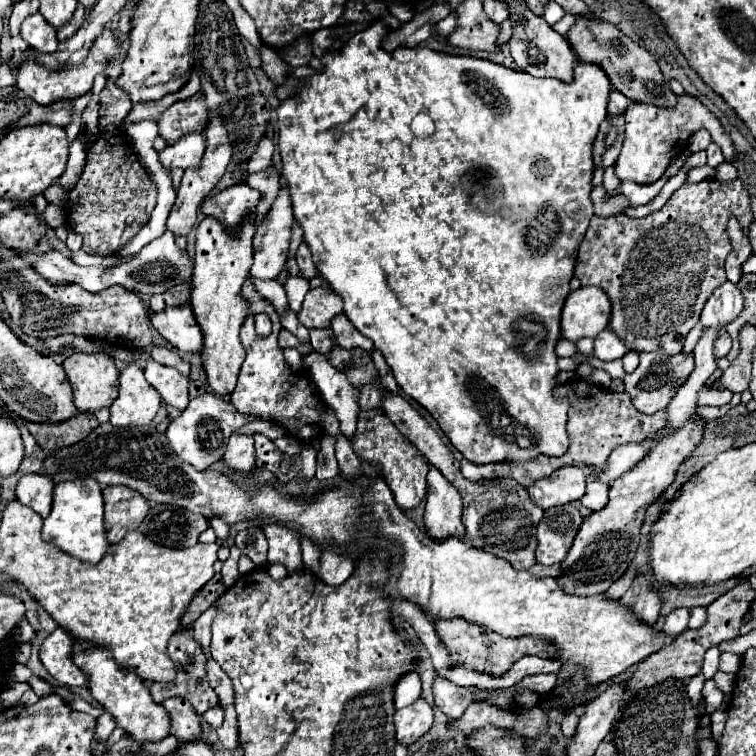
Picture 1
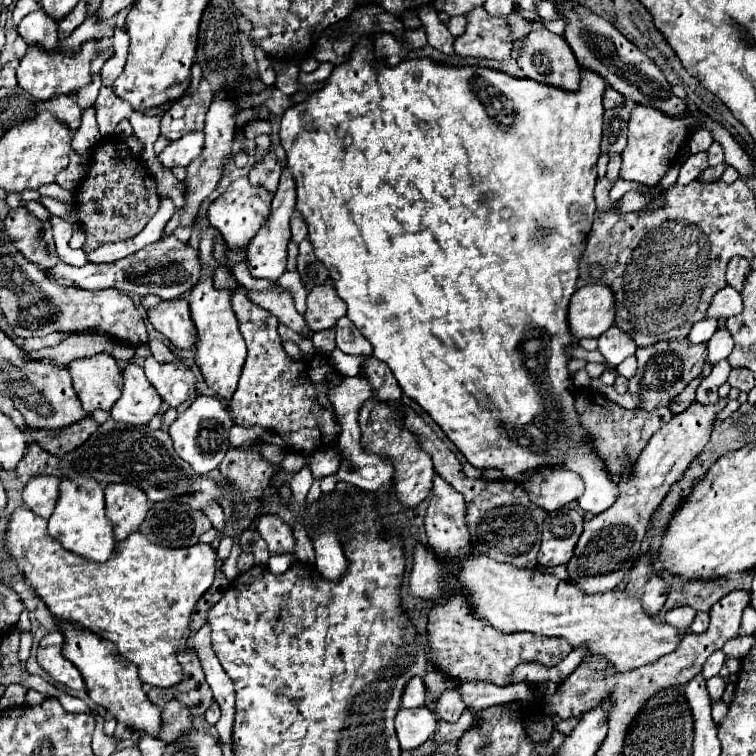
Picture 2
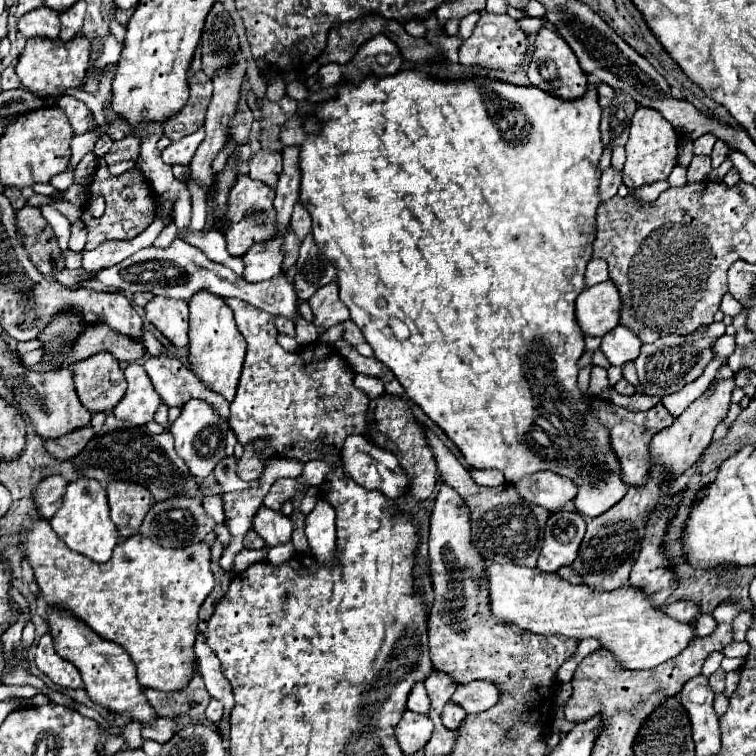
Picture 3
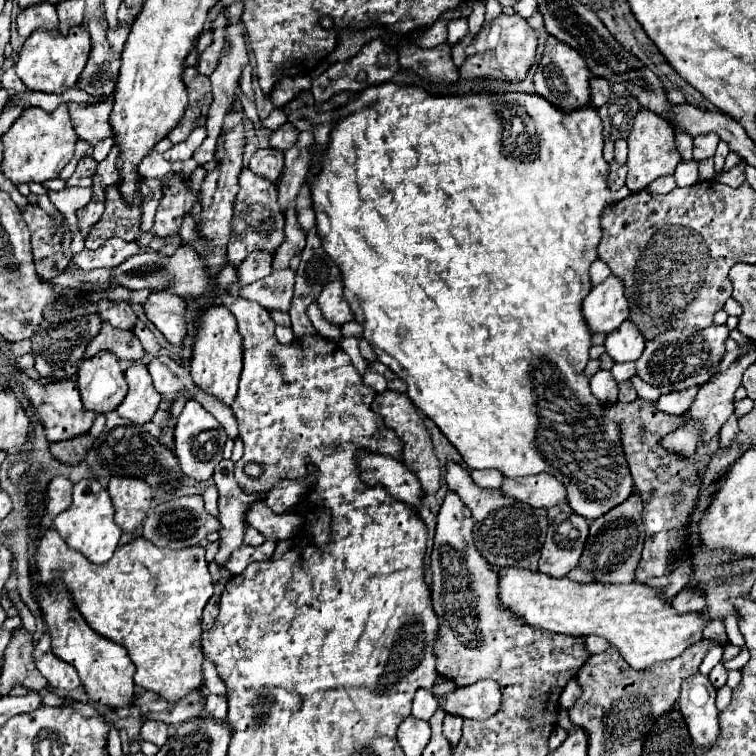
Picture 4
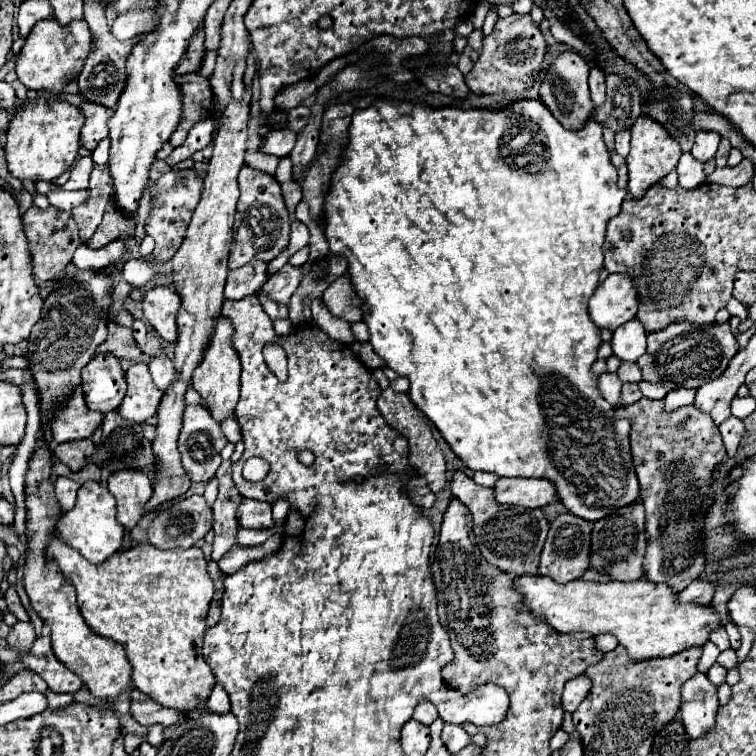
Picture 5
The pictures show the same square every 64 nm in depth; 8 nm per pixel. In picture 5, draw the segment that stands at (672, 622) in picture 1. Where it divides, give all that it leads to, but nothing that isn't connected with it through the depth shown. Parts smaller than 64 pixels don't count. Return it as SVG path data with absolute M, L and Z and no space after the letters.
M698 578L698 580L692 580L692 582L688 584L688 588L684 588L684 590L678 594L678 598L680 598L682 604L686 604L686 602L710 604L712 598L714 598L714 594L716 594L716 586L714 586L712 582L708 582L708 580Z

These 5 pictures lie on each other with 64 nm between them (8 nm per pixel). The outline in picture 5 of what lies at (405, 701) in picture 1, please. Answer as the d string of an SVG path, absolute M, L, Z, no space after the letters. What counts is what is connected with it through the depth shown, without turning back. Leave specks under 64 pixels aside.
M420 702L418 708L414 710L414 720L430 726L434 720L438 718L438 712L434 710L434 706L430 706L430 702Z

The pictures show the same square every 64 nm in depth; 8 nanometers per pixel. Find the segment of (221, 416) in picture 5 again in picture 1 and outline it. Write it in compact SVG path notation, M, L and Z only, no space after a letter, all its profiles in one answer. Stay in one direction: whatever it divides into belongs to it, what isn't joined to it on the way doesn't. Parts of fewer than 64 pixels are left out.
M206 216L196 228L196 256L192 278L192 312L202 330L202 366L208 376L208 384L220 396L232 394L240 366L244 362L244 346L240 342L240 326L248 314L248 304L238 298L238 290L250 274L252 266L252 238L256 222L248 218L242 224L240 236L228 234L216 218Z

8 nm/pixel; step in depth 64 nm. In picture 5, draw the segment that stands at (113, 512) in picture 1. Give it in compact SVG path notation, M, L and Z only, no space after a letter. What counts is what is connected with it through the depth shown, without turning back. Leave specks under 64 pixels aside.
M118 470L110 474L108 490L118 502L118 522L126 530L132 530L152 496L150 478L142 470Z

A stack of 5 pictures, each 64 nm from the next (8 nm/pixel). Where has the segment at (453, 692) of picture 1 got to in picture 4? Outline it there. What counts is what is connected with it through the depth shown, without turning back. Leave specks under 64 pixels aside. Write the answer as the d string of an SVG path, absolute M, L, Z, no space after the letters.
M444 718L444 736L454 748L462 738L462 718Z

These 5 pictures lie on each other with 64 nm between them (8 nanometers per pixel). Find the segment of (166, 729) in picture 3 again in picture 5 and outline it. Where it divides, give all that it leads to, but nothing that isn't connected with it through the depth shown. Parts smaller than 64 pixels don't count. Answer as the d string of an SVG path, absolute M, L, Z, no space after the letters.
M160 724L150 726L146 740L148 740L152 746L160 746L160 744L162 744L162 740L164 740L164 728L162 728Z

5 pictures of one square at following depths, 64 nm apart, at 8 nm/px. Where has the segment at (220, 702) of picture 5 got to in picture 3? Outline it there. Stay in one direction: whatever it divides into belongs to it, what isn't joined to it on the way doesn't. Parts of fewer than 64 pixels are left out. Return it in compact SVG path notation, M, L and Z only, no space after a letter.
M212 698L210 704L208 704L208 708L206 708L208 722L220 722L222 720L222 714L224 714L224 706L216 698Z

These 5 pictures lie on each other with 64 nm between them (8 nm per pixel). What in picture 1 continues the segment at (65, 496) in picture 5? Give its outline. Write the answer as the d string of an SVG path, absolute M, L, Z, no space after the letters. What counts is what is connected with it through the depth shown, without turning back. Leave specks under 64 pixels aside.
M26 474L24 478L20 478L16 488L18 502L32 508L42 518L48 518L52 510L52 492L54 482L46 474Z

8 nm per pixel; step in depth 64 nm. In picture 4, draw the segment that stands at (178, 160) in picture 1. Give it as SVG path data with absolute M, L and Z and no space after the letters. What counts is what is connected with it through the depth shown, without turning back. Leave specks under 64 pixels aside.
M196 126L196 128L192 130L192 134L190 134L184 142L174 144L174 146L164 154L164 160L168 160L168 162L178 162L178 160L188 160L188 158L192 158L194 150L204 142L204 138L206 138L206 126Z

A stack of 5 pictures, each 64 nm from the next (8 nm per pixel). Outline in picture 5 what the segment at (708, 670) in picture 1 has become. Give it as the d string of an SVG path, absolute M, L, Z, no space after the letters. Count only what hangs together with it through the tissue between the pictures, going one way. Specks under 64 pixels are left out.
M708 642L708 644L702 648L702 656L700 656L700 662L698 662L698 672L706 672L706 670L716 662L718 654L720 654L720 650L718 650L712 642Z

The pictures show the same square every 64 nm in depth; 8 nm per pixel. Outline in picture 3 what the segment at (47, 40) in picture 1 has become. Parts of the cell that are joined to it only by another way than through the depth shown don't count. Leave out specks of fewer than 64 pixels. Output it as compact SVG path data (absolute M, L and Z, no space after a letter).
M40 6L38 10L30 10L30 14L24 14L18 18L18 30L26 38L44 36L44 38L58 38L60 32L60 20L58 12L50 10L48 6Z

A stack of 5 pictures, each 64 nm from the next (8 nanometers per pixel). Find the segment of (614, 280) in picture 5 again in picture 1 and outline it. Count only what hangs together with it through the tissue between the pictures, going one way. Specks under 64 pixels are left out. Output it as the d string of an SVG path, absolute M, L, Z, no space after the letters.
M582 286L574 290L562 310L562 336L578 342L584 336L598 336L610 324L612 304L598 286Z

